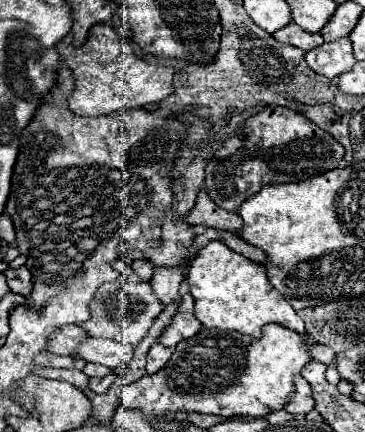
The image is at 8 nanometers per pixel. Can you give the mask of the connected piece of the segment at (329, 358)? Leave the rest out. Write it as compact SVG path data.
M315 343L311 349L309 349L309 355L313 355L313 359L325 363L325 365L331 365L333 363L333 351L327 347L327 345L321 345L321 343Z

